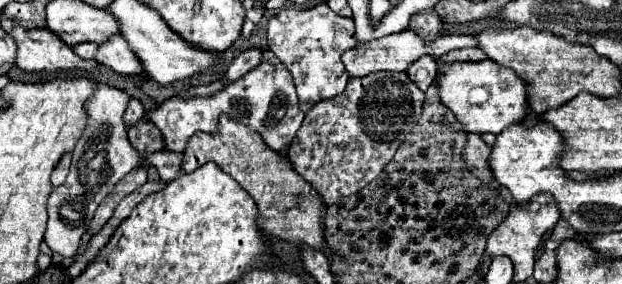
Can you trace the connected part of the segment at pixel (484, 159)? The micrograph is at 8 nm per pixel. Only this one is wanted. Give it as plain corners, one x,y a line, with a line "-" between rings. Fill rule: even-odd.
469,133
469,141
463,157
471,173
481,181
493,181
493,171
489,169
489,153
491,153
491,147
481,139
481,135

